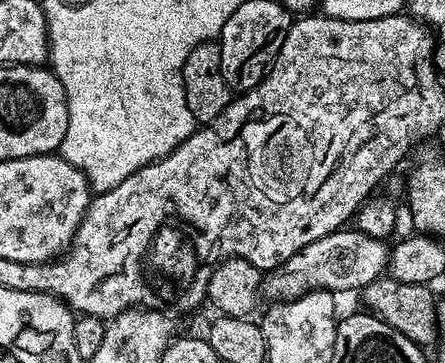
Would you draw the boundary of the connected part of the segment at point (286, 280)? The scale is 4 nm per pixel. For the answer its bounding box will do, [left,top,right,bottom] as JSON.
[263,229,390,301]

